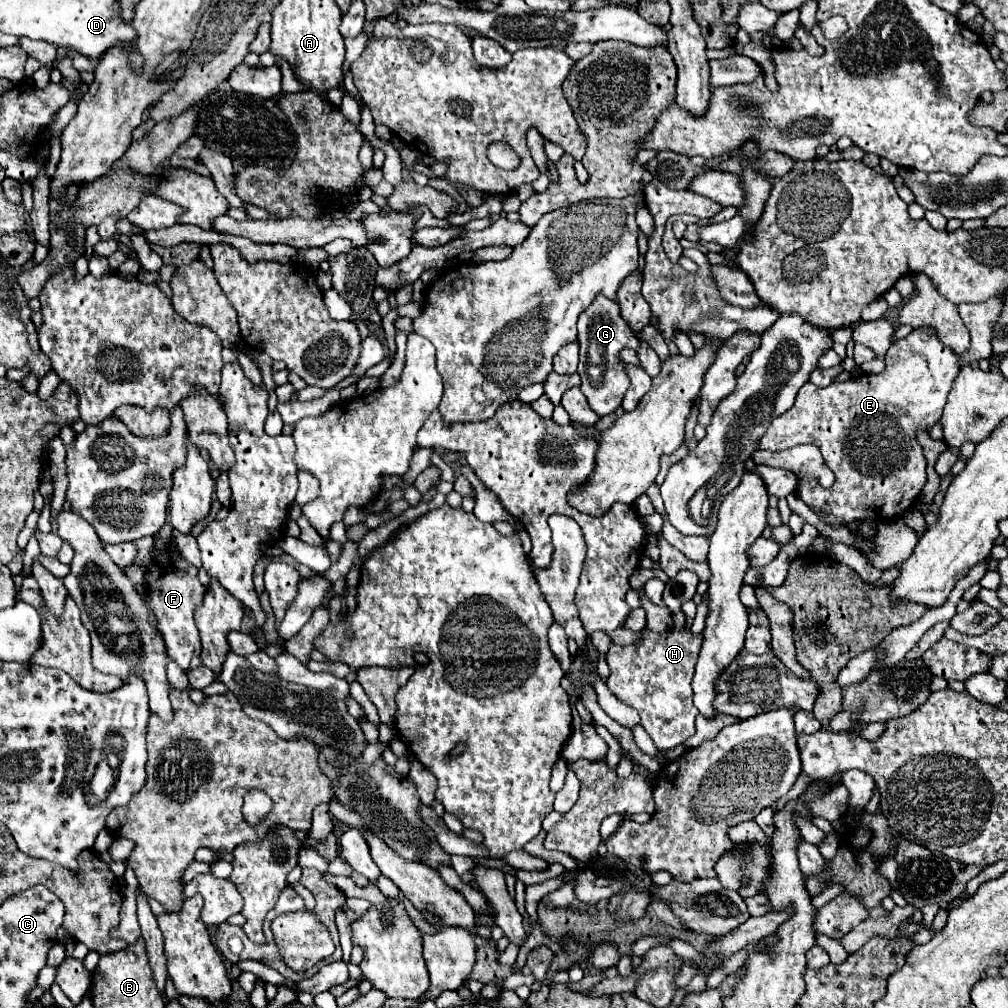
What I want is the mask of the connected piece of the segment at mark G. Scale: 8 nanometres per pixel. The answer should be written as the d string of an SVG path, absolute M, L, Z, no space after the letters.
M596 295L586 311L578 319L578 343L580 343L580 363L578 373L582 377L582 393L590 407L602 417L612 413L622 405L622 397L628 391L626 363L620 359L620 351L626 347L638 347L638 339L632 337L630 327L620 317L620 307L616 301Z

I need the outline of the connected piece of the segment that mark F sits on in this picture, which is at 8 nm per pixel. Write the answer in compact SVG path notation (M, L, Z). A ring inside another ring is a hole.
M156 537L138 539L134 541L134 545L138 549L136 567L140 567L146 573L144 589L148 595L148 605L156 615L158 629L166 643L166 651L174 663L178 663L184 671L188 671L190 659L200 655L200 635L194 623L194 611L196 607L200 607L206 595L204 585L198 581L198 569L180 555L180 551L174 547L172 541L168 541L162 549L156 545Z

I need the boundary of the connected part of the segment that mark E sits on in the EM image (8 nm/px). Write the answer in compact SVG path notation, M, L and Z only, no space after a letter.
M996 295L996 299L988 299L984 303L960 303L958 313L970 333L970 347L964 355L956 355L956 351L948 349L932 329L920 327L914 329L908 337L900 339L888 353L886 353L886 369L878 375L858 375L848 381L832 383L830 387L816 387L806 383L792 405L784 415L776 417L770 427L766 429L764 437L760 437L758 449L762 451L784 451L794 445L812 443L820 449L826 467L834 473L836 481L830 489L820 487L820 483L812 477L802 477L798 483L798 497L820 517L826 525L832 527L848 527L856 521L870 521L870 513L878 511L880 519L902 517L910 511L914 499L920 497L926 485L926 457L922 453L922 445L918 443L916 435L920 431L930 431L946 405L946 395L954 383L956 373L960 367L970 365L978 359L988 359L992 355L992 331L1004 307L1004 295Z

